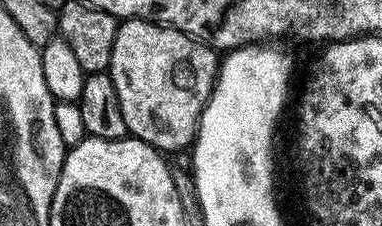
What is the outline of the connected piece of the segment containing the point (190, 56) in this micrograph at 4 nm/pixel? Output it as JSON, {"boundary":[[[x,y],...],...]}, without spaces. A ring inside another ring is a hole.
{"boundary":[[[124,20],[117,27],[107,73],[113,78],[115,92],[119,92],[119,104],[123,108],[123,120],[129,134],[143,139],[156,150],[168,152],[194,145],[197,128],[201,125],[201,113],[205,111],[205,105],[213,94],[213,85],[217,83],[218,69],[219,54],[212,45],[188,38],[170,26],[157,26],[147,20]]]}

